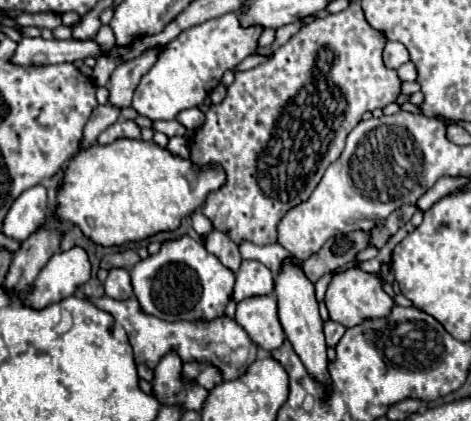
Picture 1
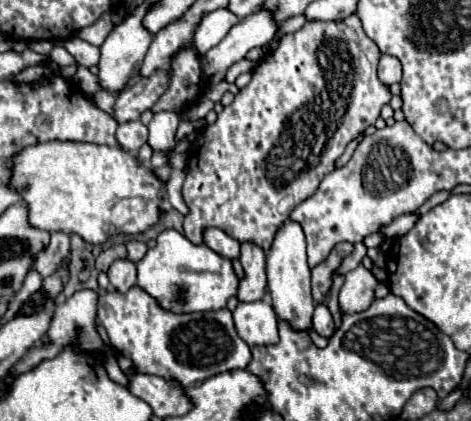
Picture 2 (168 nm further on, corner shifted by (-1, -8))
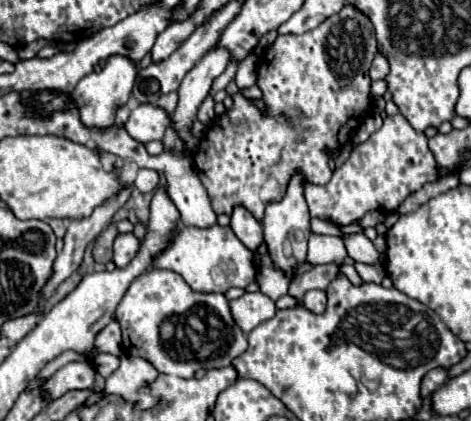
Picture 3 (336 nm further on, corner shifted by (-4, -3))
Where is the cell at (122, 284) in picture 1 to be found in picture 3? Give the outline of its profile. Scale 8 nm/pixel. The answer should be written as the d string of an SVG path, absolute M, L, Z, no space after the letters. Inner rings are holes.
M118 233L114 239L114 263L116 267L126 267L138 253L140 241L134 233Z

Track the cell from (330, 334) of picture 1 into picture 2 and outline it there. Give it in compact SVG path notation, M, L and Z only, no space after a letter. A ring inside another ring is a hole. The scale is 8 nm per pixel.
M317 304L317 306L315 306L313 330L315 330L319 336L323 336L323 338L333 336L333 332L335 332L335 324L333 324L331 312L329 312L327 306L323 306L323 304Z

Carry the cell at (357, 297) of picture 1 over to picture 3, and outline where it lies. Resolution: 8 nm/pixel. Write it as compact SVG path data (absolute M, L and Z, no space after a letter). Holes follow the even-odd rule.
M356 263L354 265L358 275L362 277L362 281L372 281L372 283L380 283L384 277L384 269L376 267L376 265L364 265L364 263Z

